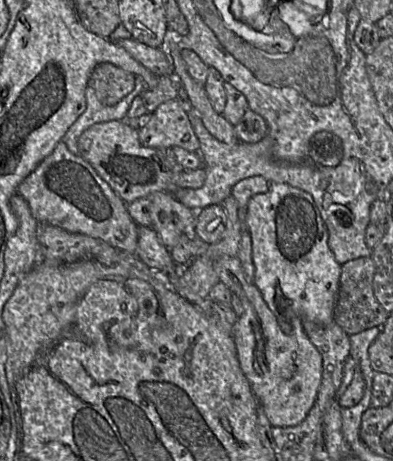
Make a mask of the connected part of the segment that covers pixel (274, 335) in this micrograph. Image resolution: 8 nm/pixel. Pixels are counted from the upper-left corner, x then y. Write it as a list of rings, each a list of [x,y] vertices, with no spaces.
[[[223,255],[214,260],[213,267],[219,282],[226,285],[243,305],[243,313],[233,325],[231,335],[234,339],[240,367],[247,377],[258,405],[264,411],[273,427],[292,427],[301,423],[311,410],[316,400],[322,378],[322,356],[311,343],[302,327],[299,317],[291,317],[292,331],[285,333],[274,312],[265,301],[261,291],[246,278],[238,256]]]

